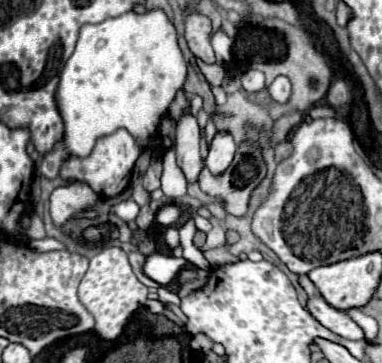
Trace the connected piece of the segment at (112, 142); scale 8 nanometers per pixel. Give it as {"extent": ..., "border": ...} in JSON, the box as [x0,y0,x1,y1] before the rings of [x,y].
{"extent":[60,129,150,197],"border":[[[118,129],[112,135],[100,137],[96,141],[96,147],[92,149],[92,153],[88,157],[76,157],[70,155],[68,159],[64,159],[62,169],[60,169],[60,177],[62,179],[76,179],[82,183],[88,183],[100,197],[116,197],[120,195],[128,185],[130,185],[130,177],[132,177],[132,169],[134,163],[138,161],[138,157],[148,149],[150,145],[142,145],[138,143],[126,129]]]}

